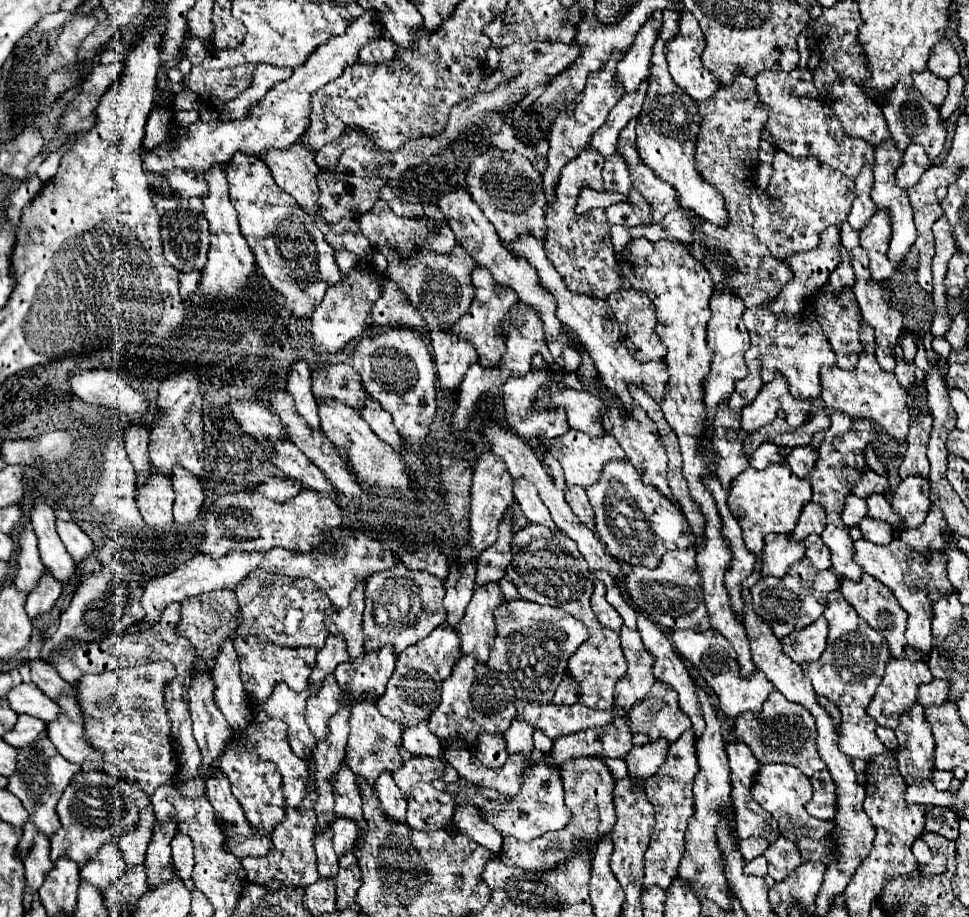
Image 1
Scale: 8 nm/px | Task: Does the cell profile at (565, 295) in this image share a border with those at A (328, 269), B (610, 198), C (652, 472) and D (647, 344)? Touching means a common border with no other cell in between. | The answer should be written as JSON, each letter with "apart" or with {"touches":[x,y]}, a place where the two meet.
{"A":"apart","B":"apart","C":{"touches":[632,408]},"D":{"touches":[624,341]}}

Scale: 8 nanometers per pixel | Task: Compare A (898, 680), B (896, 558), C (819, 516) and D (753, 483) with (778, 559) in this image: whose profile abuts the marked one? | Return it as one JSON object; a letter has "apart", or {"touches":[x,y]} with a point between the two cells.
{"A":"apart","B":"apart","C":{"touches":[795,538]},"D":{"touches":[772,532]}}

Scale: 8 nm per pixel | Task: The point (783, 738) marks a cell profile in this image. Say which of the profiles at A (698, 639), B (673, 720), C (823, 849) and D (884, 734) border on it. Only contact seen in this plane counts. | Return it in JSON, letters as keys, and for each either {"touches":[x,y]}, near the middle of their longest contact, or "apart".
{"A":{"touches":[761,708]},"B":"apart","C":{"touches":[789,765]},"D":"apart"}

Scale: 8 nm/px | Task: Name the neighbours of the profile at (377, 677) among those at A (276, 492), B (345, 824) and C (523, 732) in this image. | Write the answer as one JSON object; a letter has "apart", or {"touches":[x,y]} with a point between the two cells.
{"A":"apart","B":"apart","C":"apart"}

